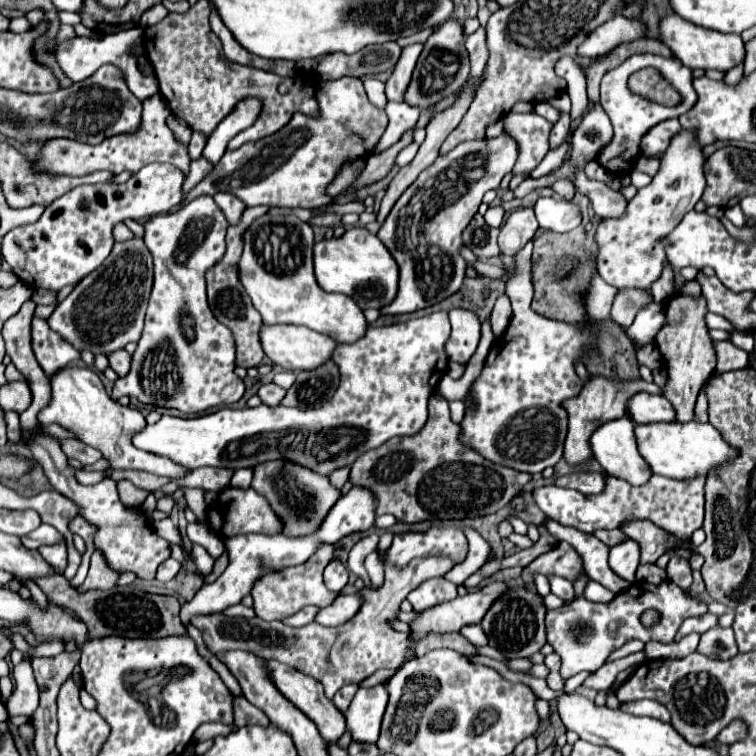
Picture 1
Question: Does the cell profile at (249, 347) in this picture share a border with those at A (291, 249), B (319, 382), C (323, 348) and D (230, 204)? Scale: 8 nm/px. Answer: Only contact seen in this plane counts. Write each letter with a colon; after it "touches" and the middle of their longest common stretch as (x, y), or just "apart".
A: touches (237, 275)
B: apart
C: touches (260, 340)
D: touches (239, 217)

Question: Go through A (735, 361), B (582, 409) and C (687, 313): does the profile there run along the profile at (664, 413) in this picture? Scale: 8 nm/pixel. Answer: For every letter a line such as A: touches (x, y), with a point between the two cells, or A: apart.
A: apart
B: touches (634, 394)
C: touches (670, 403)

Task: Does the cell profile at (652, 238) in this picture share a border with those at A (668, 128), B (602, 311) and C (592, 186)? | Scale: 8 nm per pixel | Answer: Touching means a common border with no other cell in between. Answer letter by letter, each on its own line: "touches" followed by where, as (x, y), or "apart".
A: touches (672, 139)
B: touches (605, 280)
C: touches (618, 214)

